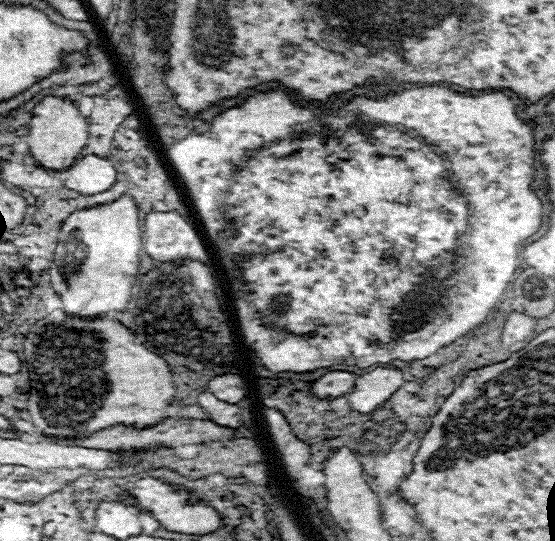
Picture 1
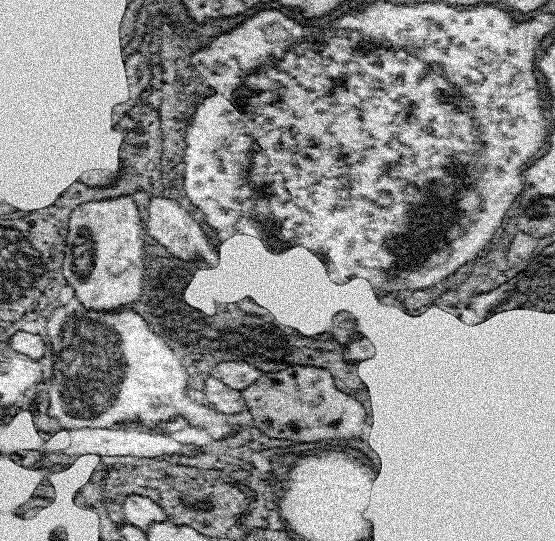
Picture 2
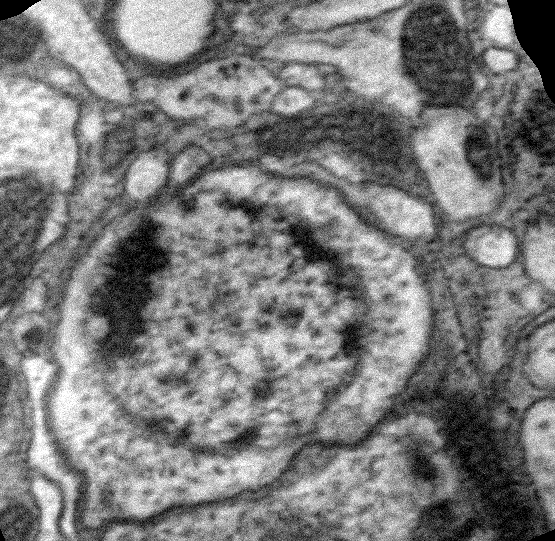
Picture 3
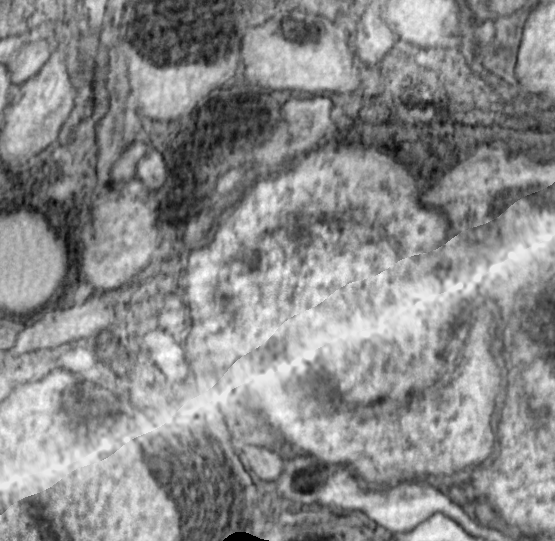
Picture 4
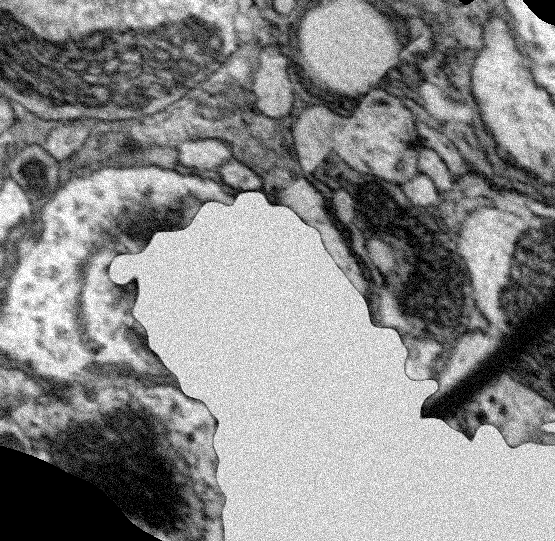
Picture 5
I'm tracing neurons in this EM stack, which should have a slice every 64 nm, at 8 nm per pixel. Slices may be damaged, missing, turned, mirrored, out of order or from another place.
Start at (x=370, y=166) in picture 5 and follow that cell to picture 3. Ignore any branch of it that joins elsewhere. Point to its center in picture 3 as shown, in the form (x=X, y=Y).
(x=226, y=91)

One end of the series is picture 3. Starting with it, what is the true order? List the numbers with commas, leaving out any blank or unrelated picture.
3, 2, 1, 4, 5

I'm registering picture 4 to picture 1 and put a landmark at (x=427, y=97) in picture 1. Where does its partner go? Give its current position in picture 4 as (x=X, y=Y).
(x=496, y=380)

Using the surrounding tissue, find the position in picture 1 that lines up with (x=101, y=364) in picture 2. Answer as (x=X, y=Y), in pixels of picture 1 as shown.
(x=80, y=382)

